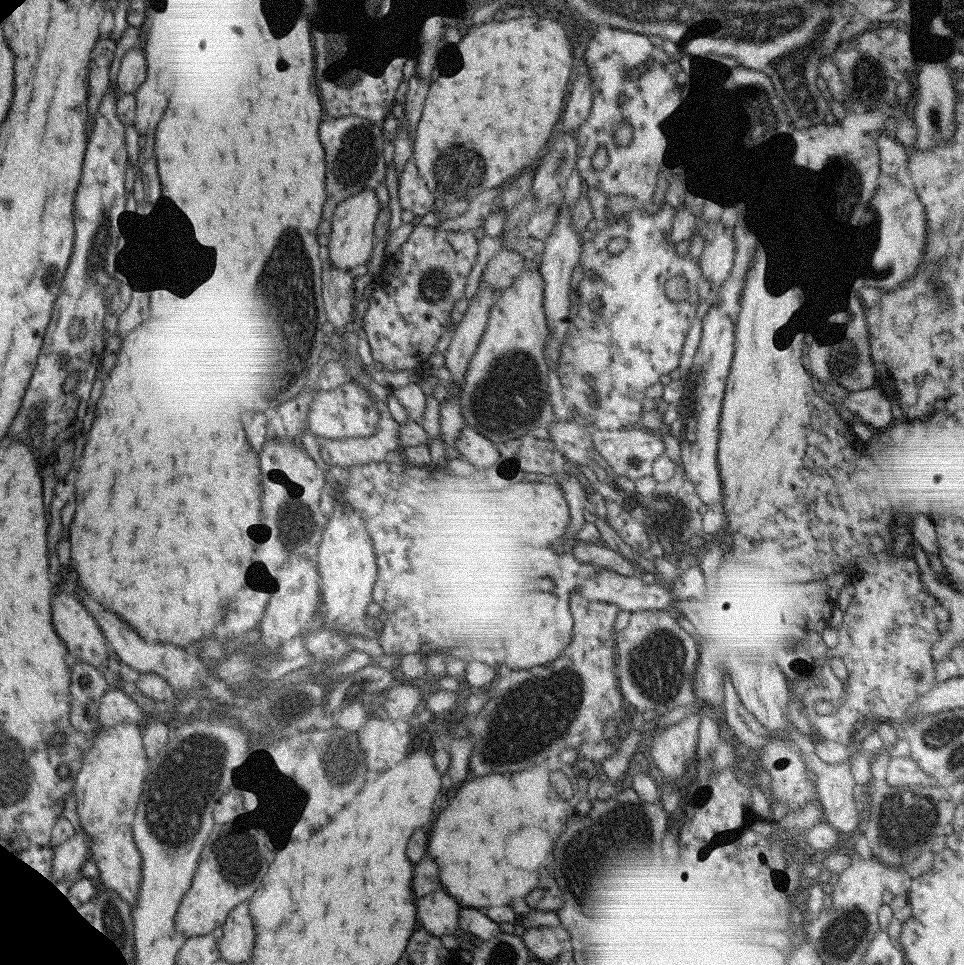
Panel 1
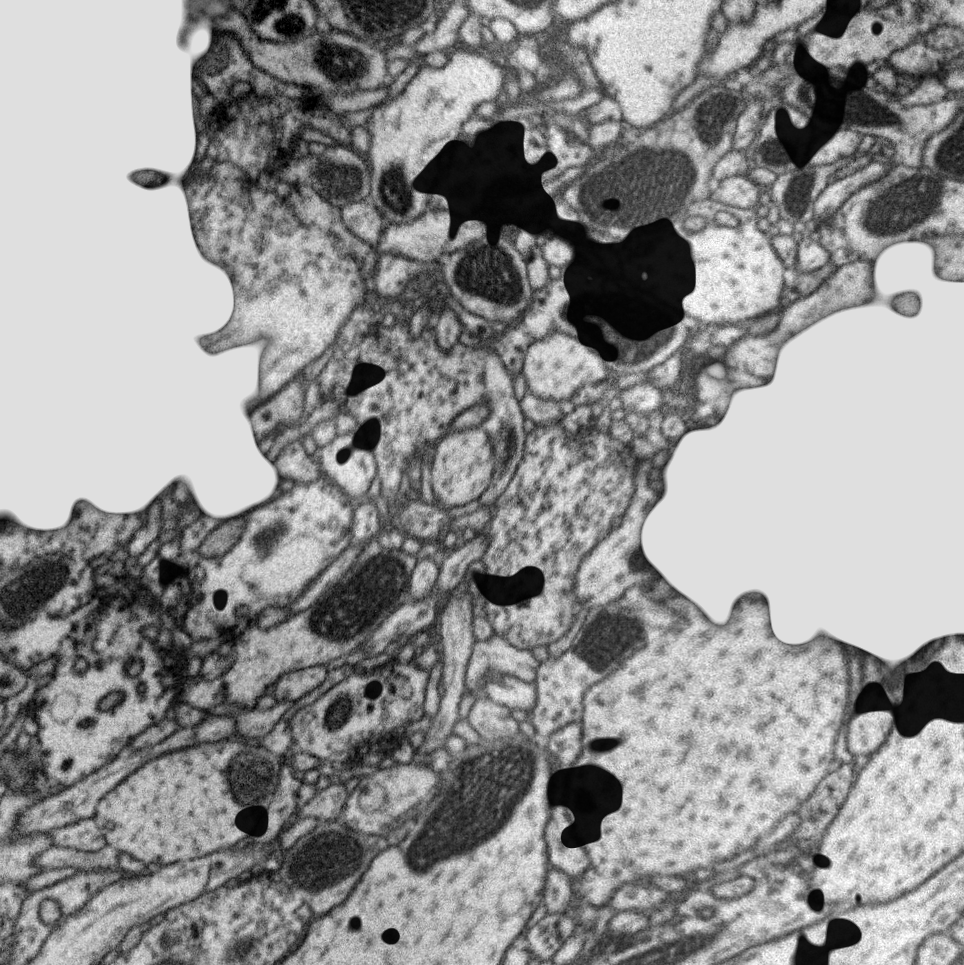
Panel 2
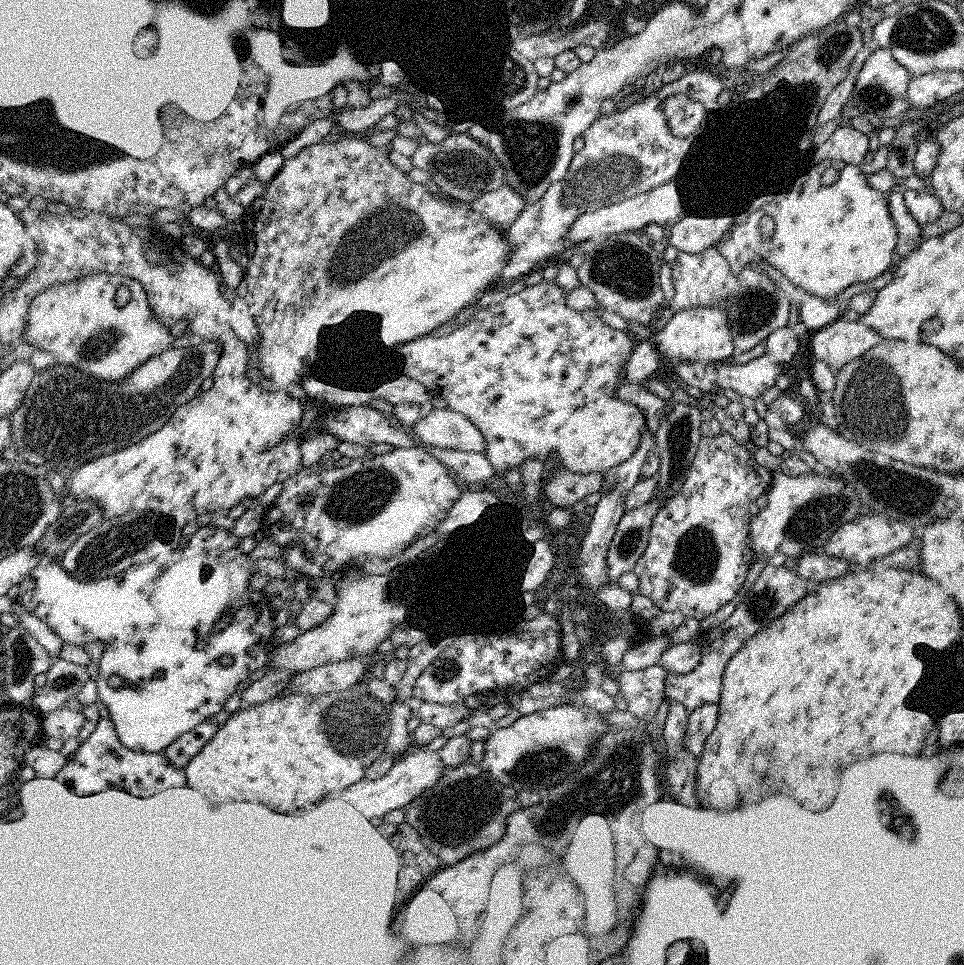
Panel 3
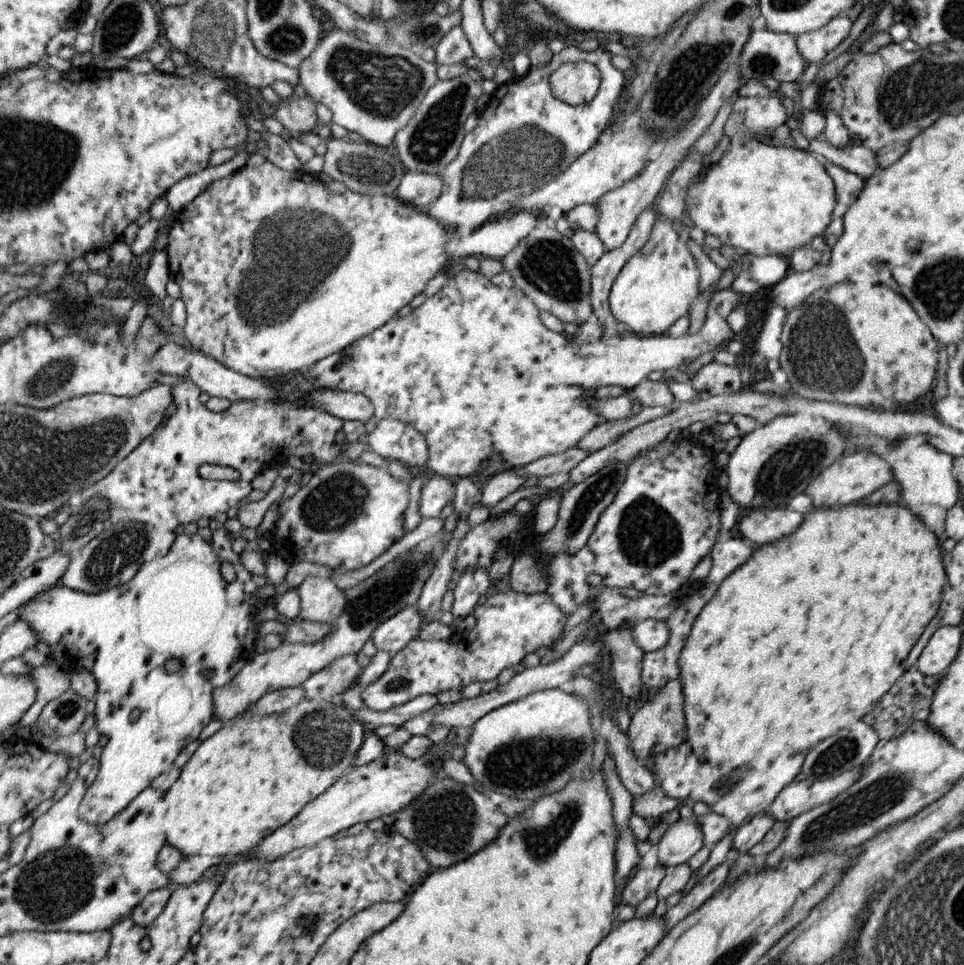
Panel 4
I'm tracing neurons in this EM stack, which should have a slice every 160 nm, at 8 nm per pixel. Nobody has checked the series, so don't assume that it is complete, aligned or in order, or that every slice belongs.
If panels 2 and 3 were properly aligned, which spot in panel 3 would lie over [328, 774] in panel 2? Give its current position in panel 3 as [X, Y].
[440, 726]

